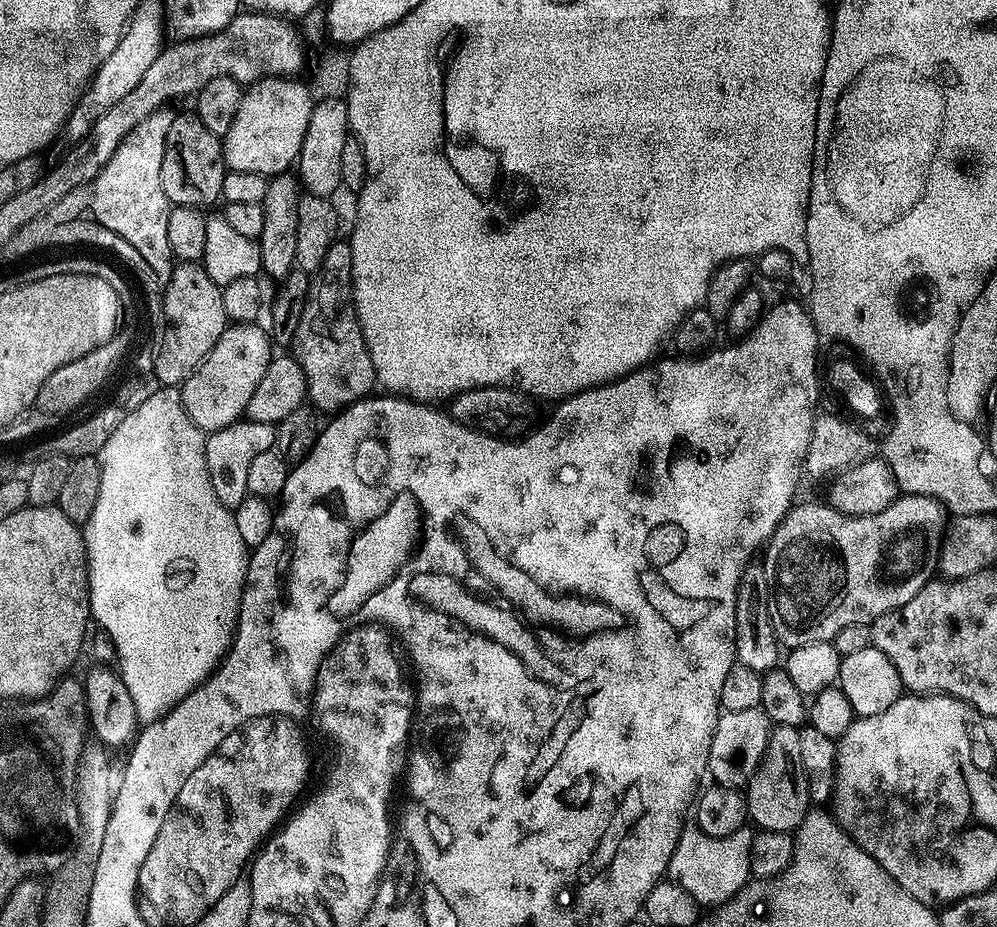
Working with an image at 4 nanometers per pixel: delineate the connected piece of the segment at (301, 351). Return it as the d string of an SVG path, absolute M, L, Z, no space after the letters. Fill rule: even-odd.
M338 238L330 250L326 250L326 259L311 277L311 282L306 310L302 310L302 322L298 322L298 334L294 334L290 352L307 376L311 407L319 408L324 414L335 414L341 408L363 400L378 384L352 297L354 258L347 239Z

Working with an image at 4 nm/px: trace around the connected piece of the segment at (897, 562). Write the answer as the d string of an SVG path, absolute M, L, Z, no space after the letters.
M901 495L873 516L848 516L824 504L797 503L776 528L763 553L770 619L781 645L788 650L806 646L806 642L832 640L845 626L871 625L882 614L895 612L933 579L938 562L946 512L928 496Z

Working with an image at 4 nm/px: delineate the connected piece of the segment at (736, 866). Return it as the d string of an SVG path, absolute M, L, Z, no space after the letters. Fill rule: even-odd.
M685 823L668 863L667 875L681 884L686 894L693 896L701 906L727 904L743 891L752 876L753 837L753 829L748 826L734 830L729 836L714 838L700 831L695 823Z

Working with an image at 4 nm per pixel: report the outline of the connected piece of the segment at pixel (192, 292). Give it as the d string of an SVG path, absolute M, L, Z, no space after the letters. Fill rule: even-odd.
M180 262L173 267L170 282L162 290L170 294L170 312L176 328L172 328L172 378L170 386L176 386L176 378L190 375L194 362L202 363L214 350L214 342L222 338L228 327L226 310L222 310L222 288L206 274L203 266L196 262Z

